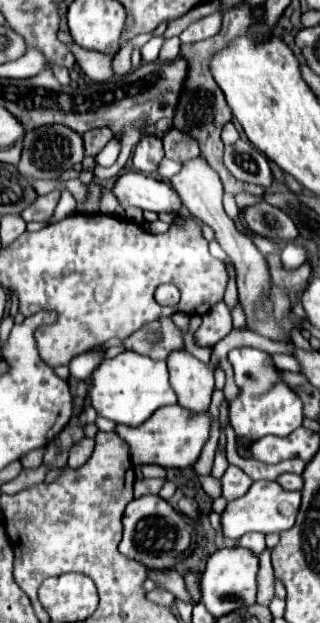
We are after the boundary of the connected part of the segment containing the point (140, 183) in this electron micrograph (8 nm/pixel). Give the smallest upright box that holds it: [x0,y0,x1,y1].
[112,173,182,213]

